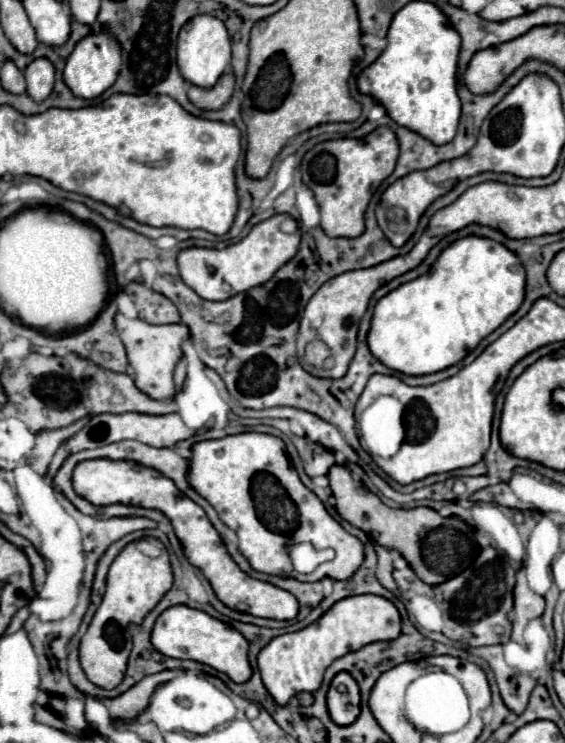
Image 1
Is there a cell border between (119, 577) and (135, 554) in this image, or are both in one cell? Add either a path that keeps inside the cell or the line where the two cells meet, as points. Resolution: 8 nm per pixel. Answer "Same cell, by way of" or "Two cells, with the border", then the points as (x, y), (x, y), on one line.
Same cell, by way of (127, 567)

